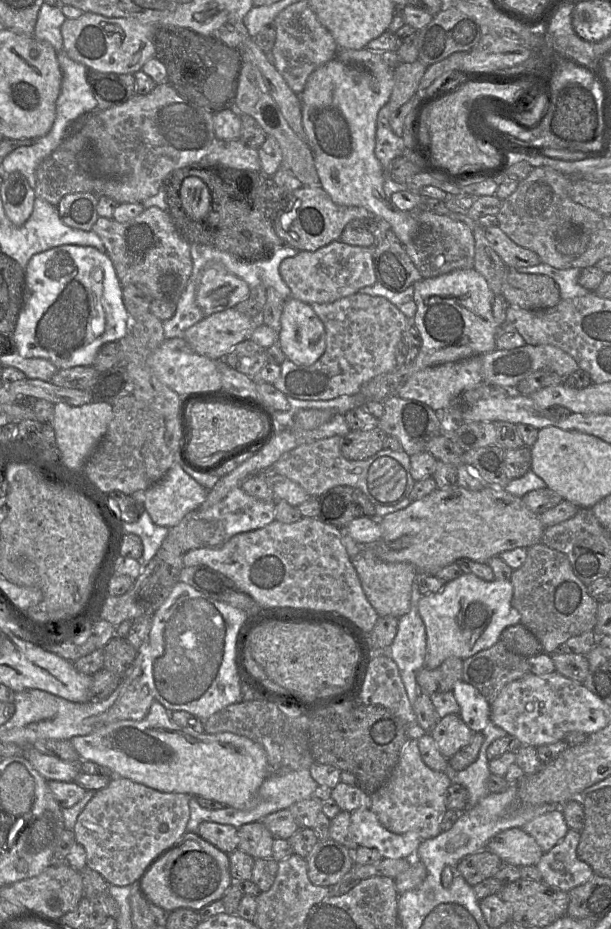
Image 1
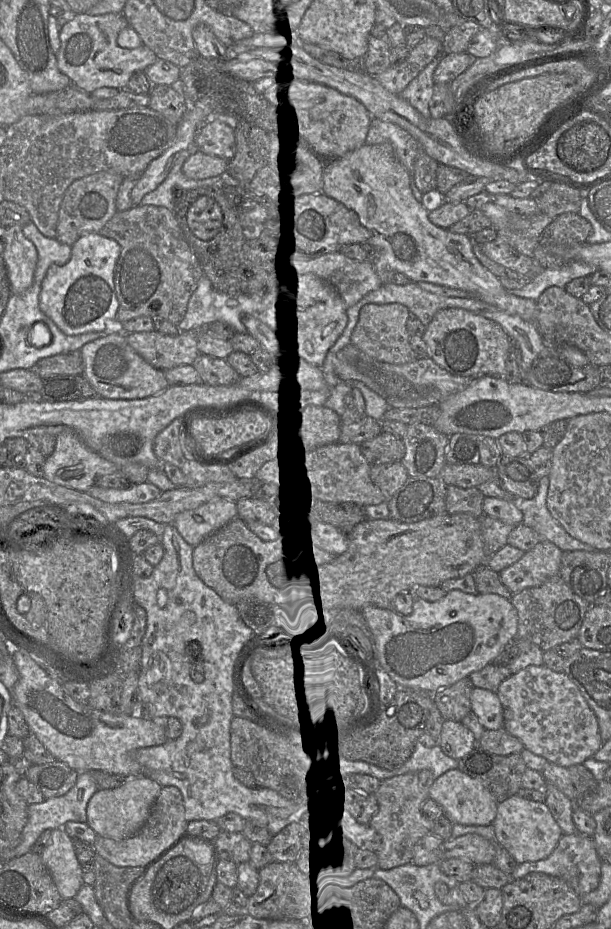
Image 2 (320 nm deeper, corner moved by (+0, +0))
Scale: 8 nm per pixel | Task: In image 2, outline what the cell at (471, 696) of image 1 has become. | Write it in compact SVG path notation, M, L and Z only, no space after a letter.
M474 687L470 699L472 713L486 730L503 728L503 707L497 693Z

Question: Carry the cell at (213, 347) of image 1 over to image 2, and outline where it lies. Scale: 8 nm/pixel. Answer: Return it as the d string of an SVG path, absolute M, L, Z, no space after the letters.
M155 330L126 333L128 344L150 365L166 370L181 365L191 365L200 355L198 332L180 332L176 336Z

